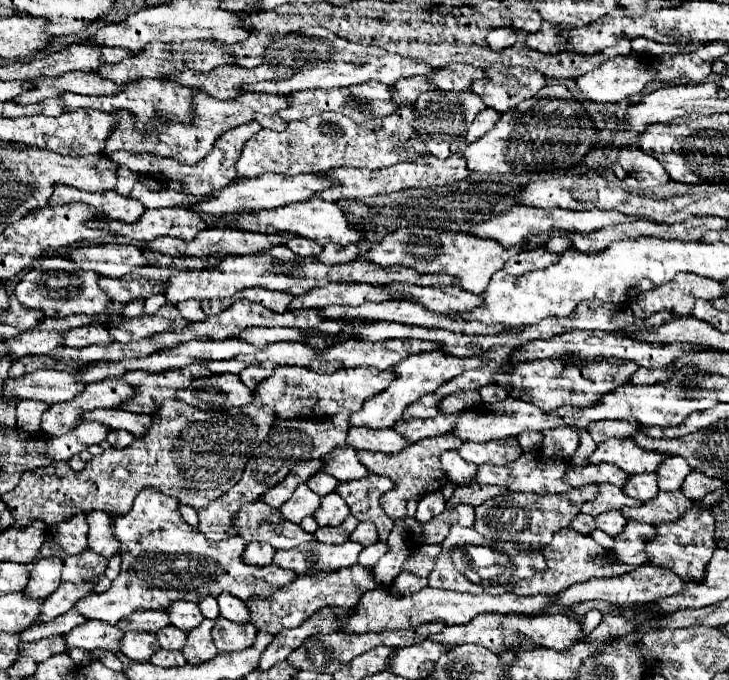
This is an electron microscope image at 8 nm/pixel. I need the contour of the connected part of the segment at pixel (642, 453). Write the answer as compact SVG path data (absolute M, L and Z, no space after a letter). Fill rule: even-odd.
M608 439L596 447L596 451L588 457L588 463L614 463L622 471L634 473L650 473L656 471L660 461L664 461L668 453L646 451L636 447L632 439Z

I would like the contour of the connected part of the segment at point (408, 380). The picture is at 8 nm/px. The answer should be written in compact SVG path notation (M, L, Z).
M496 345L496 347L490 347L484 355L478 357L481 360L481 363L477 358L460 358L453 355L448 355L440 350L421 352L419 354L410 355L408 359L404 359L400 365L396 365L398 373L394 375L390 387L386 391L382 391L380 395L374 395L372 399L366 399L362 409L352 413L350 415L350 425L352 427L368 427L368 429L388 429L392 427L404 413L404 409L418 401L420 397L428 395L428 393L434 393L444 381L450 381L454 379L456 375L460 375L465 371L490 366L490 363L483 361L494 361L498 365L504 365L508 363L508 357L514 349L510 345Z

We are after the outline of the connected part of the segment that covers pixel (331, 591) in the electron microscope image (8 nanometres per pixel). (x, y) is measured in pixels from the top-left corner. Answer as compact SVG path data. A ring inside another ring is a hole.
M352 565L346 569L338 569L334 573L318 573L318 575L298 575L288 587L280 587L280 591L274 591L268 599L252 599L248 603L248 611L252 615L252 625L260 631L268 633L280 633L282 629L292 629L304 623L304 619L312 617L322 607L354 607L366 591L376 589L374 577L370 569L362 565Z

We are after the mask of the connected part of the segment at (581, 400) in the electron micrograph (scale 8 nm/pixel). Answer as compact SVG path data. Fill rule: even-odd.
M536 359L536 361L518 363L514 365L512 373L494 375L492 381L502 385L510 393L510 397L534 403L544 411L556 411L564 405L574 405L574 407L596 405L600 395L606 395L608 391L614 391L616 387L624 385L634 375L636 369L638 365L632 361L624 361L624 363L596 361L596 363L574 365L574 363L564 363L560 359Z

